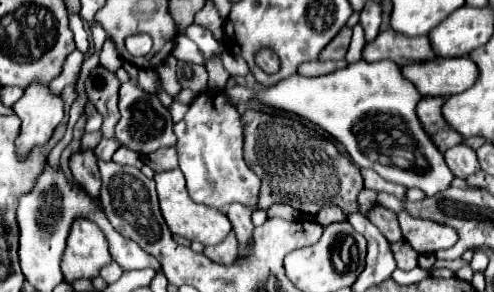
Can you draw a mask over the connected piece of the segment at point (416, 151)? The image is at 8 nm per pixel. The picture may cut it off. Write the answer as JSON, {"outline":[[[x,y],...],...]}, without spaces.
{"outline":[[[361,59],[323,77],[291,75],[259,93],[241,85],[237,89],[225,89],[225,93],[233,105],[243,105],[251,97],[257,97],[263,105],[317,123],[345,145],[357,167],[373,169],[387,181],[417,187],[425,191],[427,197],[449,189],[453,181],[453,173],[449,171],[443,153],[437,151],[437,145],[425,135],[425,129],[417,119],[415,107],[423,97],[417,87],[401,75],[401,67],[393,61],[367,63]]]}

